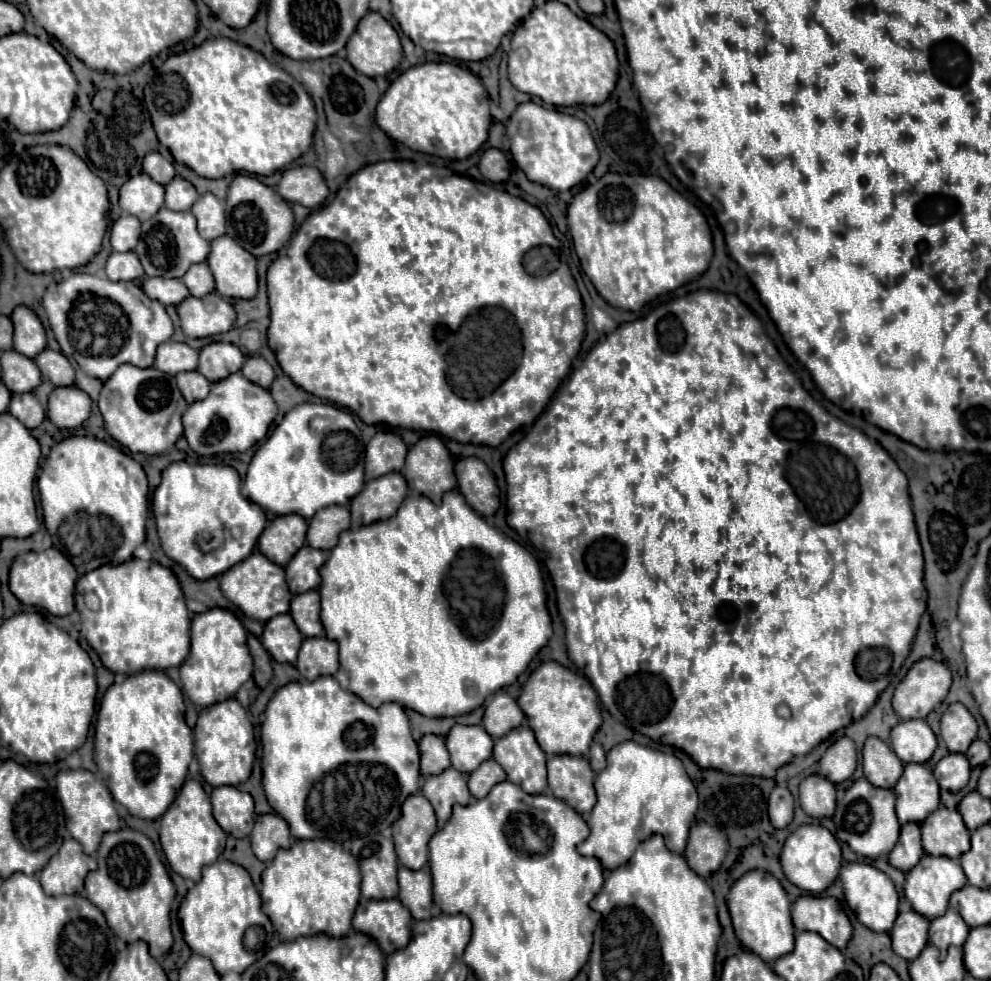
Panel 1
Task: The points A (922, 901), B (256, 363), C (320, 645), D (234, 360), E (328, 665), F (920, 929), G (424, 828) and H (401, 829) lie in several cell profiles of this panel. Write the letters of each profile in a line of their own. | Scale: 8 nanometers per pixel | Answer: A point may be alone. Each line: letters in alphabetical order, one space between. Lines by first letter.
A
B
C E
D
F
G H

